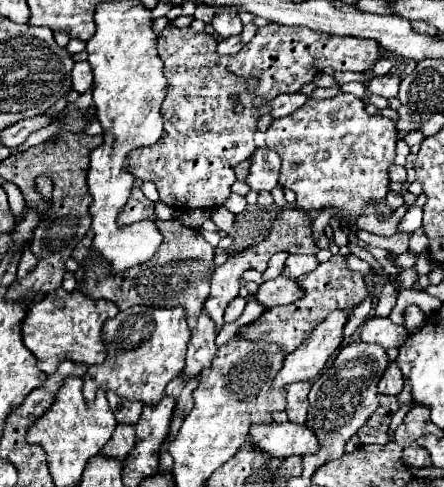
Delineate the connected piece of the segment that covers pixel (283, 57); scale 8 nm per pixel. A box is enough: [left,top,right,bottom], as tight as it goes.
[126,24,380,210]

